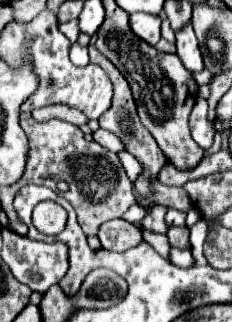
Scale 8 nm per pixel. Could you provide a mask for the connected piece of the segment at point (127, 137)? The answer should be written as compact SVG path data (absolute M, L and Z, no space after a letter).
M89 44L89 56L91 56L91 62L97 64L97 66L101 66L101 68L105 70L105 74L109 76L109 80L113 82L113 104L111 104L111 108L99 118L99 124L101 124L101 128L111 130L113 134L117 134L117 136L125 142L127 150L143 164L145 172L143 172L143 176L135 182L135 190L137 190L141 196L149 196L149 194L151 194L151 192L149 192L149 178L155 178L155 176L159 174L159 170L167 164L167 160L163 160L163 154L159 152L159 146L155 144L155 138L147 132L147 128L143 128L143 124L141 124L141 120L139 120L139 116L137 116L137 106L135 106L135 102L133 102L133 96L131 96L131 90L129 90L127 80L125 80L125 78L121 76L121 72L95 48L95 44Z

